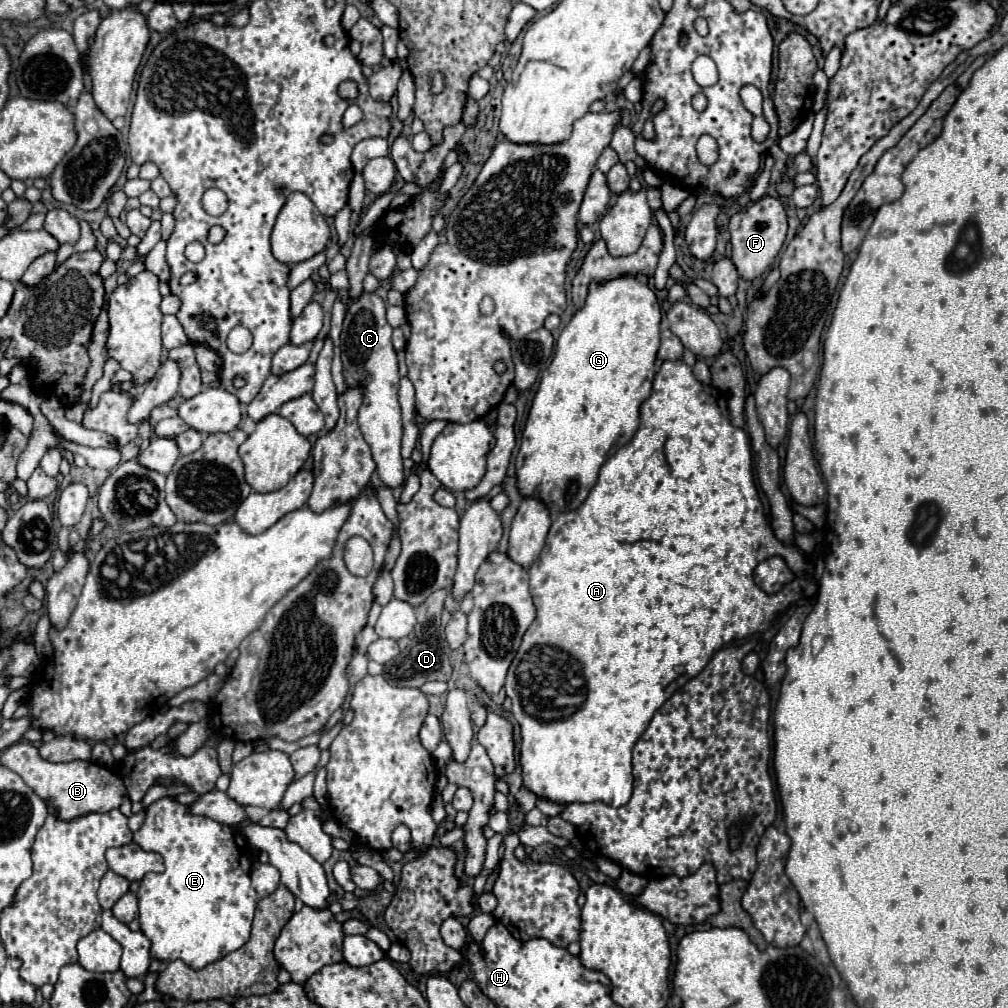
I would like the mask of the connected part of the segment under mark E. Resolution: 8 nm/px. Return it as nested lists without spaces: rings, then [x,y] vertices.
[[[171,797],[159,799],[147,807],[145,823],[133,841],[145,851],[157,851],[165,859],[163,873],[149,873],[143,877],[137,899],[139,899],[139,921],[141,931],[151,939],[151,957],[159,961],[181,959],[191,969],[203,969],[209,963],[223,959],[227,953],[243,947],[249,941],[251,921],[257,905],[257,891],[251,887],[251,849],[245,837],[229,825],[215,823],[207,817],[187,813],[187,805],[177,803]]]

